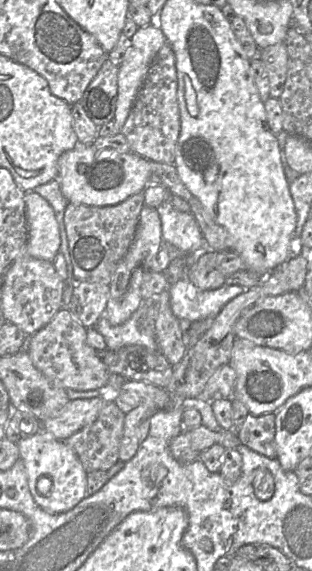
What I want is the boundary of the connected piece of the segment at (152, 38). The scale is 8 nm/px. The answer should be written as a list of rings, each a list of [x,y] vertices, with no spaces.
[[[149,24],[144,27],[139,27],[131,38],[131,41],[132,45],[128,48],[126,56],[119,66],[118,72],[118,93],[113,120],[119,130],[124,126],[129,116],[153,60],[161,47],[166,43],[166,37],[161,28],[154,27],[152,24]]]

